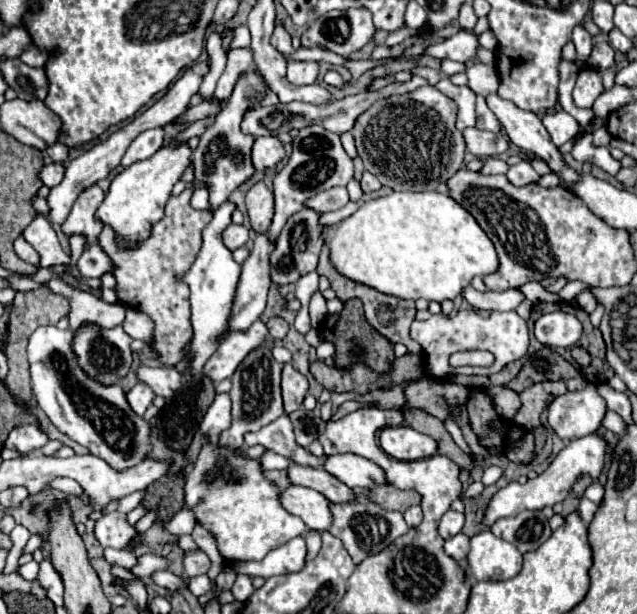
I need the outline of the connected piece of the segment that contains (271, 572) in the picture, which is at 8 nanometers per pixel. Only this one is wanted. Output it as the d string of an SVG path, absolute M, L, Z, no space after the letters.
M297 536L291 542L271 550L261 562L227 562L237 574L245 576L275 576L297 572L305 566L305 538Z

